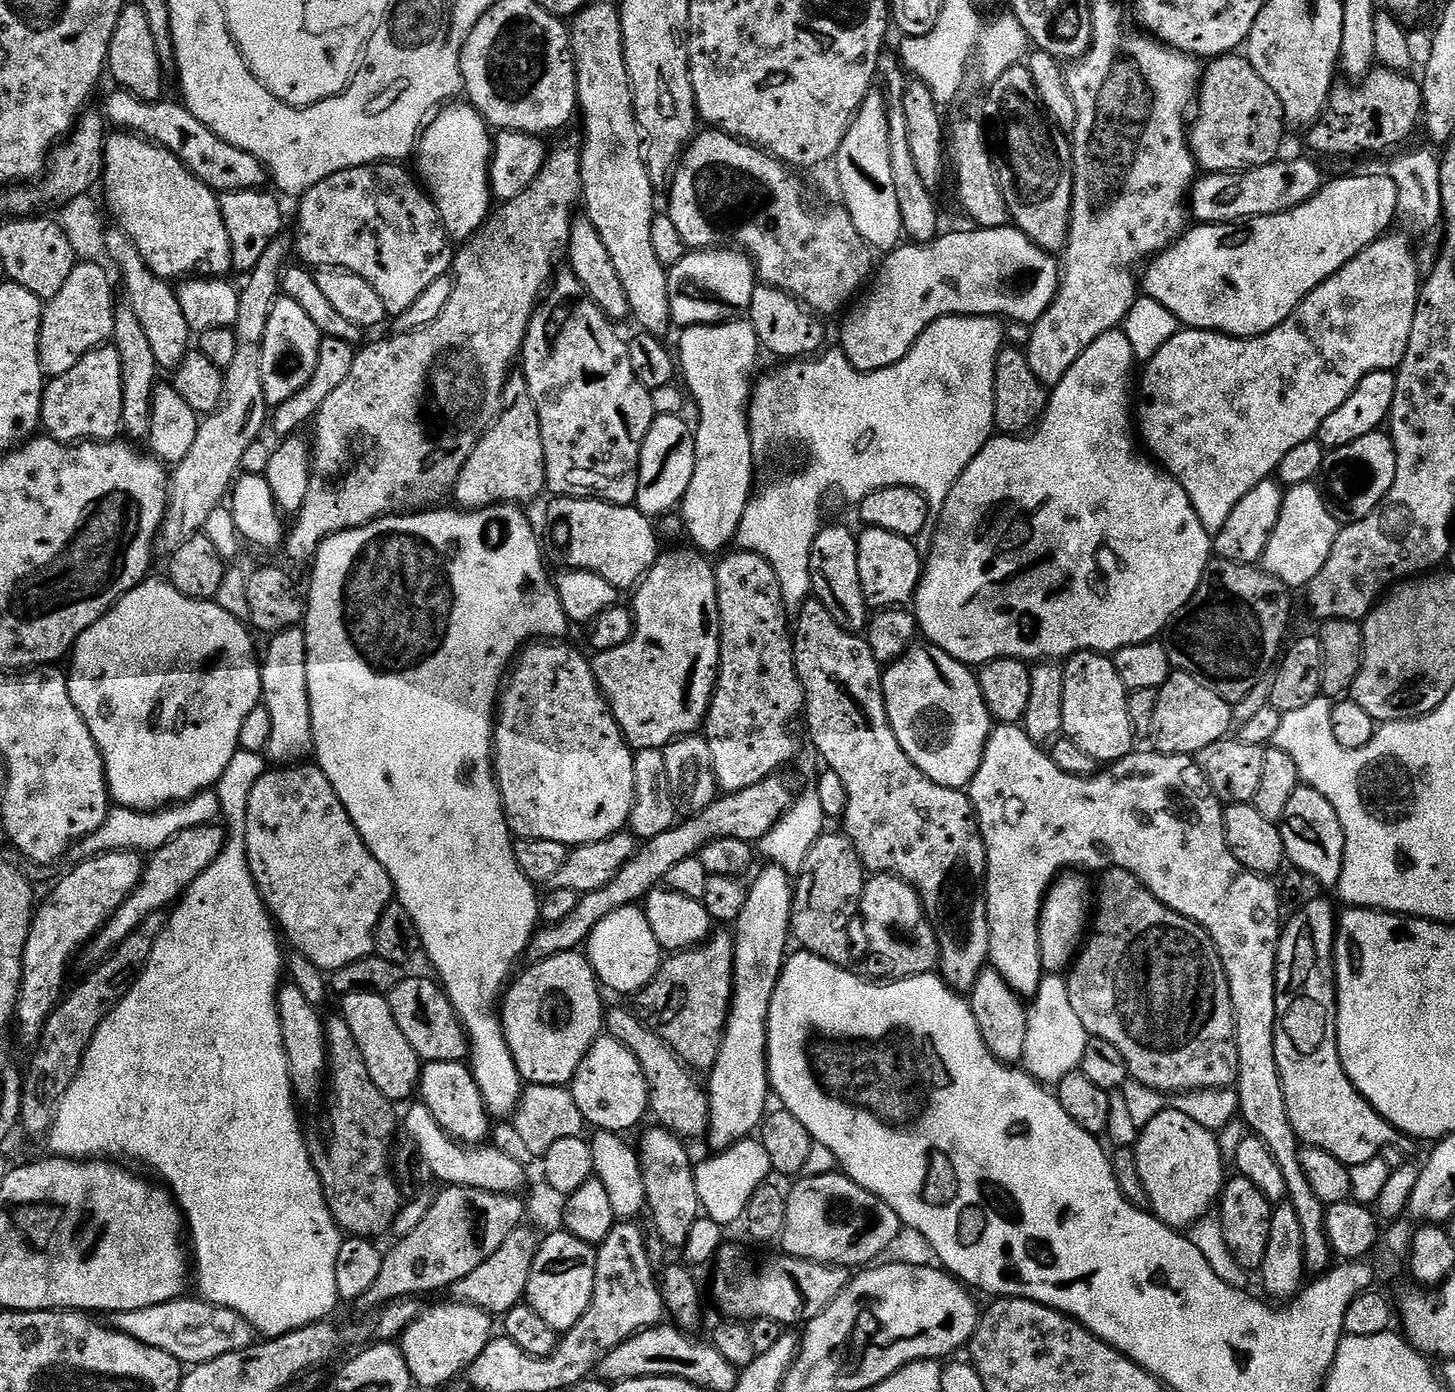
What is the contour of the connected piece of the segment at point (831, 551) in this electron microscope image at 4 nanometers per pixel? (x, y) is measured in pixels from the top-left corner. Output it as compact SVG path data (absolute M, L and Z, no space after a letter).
M825 523L821 527L810 550L810 578L811 595L820 600L826 610L830 610L830 618L834 618L834 622L838 622L838 626L842 626L847 632L863 633L870 619L870 609L862 594L862 578L858 578L858 536L855 531L852 533L844 524Z

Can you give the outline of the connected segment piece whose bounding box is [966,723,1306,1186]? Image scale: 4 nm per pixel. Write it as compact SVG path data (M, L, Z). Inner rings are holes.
M997 723L993 727L992 732L989 733L988 740L984 743L984 753L981 756L980 765L974 774L971 784L966 789L968 798L972 802L972 809L976 811L976 821L980 827L982 842L986 846L988 872L984 875L984 897L986 898L986 914L988 915L988 929L990 930L988 964L994 970L998 970L998 974L1002 974L1002 978L1010 986L1010 990L1014 990L1017 996L1021 998L1035 996L1038 986L1044 981L1046 975L1042 966L1042 950L1040 949L1040 911L1044 905L1048 889L1051 888L1056 877L1065 870L1087 870L1089 873L1099 874L1107 872L1110 868L1121 868L1130 874L1134 874L1134 878L1138 878L1138 882L1142 882L1142 886L1146 886L1146 890L1150 890L1150 894L1154 894L1154 898L1158 898L1158 902L1162 902L1170 910L1174 910L1178 914L1190 918L1198 926L1202 926L1206 930L1208 937L1214 942L1224 967L1224 973L1228 979L1230 998L1232 999L1232 1016L1236 1019L1238 1074L1236 1075L1234 1089L1240 1099L1239 1119L1244 1121L1247 1131L1253 1137L1260 1139L1265 1144L1266 1150L1270 1152L1280 1165L1280 1170L1285 1176L1286 1184L1288 1186L1299 1186L1302 1182L1306 1182L1306 1174L1302 1174L1296 1131L1290 1126L1290 1118L1286 1114L1286 1098L1282 1090L1280 1071L1278 1070L1278 1062L1274 1054L1274 1034L1276 1033L1276 951L1280 945L1280 933L1282 931L1282 909L1277 892L1278 888L1269 877L1259 876L1257 872L1246 870L1242 866L1242 862L1238 862L1238 858L1234 858L1234 854L1230 854L1228 843L1226 842L1226 834L1224 833L1224 808L1221 801L1211 794L1203 796L1202 793L1196 792L1195 786L1188 781L1188 764L1190 768L1190 760L1186 756L1167 756L1161 752L1151 750L1145 750L1145 752L1133 750L1128 755L1123 756L1122 759L1109 763L1105 767L1108 768L1105 772L1103 769L1097 771L1095 776L1075 776L1074 774L1066 774L1066 770L1058 770L1058 766L1054 766L1051 755L1041 745L1034 743L1025 734L1020 724Z

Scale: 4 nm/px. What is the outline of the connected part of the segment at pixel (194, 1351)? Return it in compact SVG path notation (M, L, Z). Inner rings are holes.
M203 1298L188 1299L162 1302L142 1310L111 1313L111 1327L154 1350L170 1354L184 1366L210 1362L214 1358L222 1358L222 1354L234 1354L234 1350L248 1348L254 1343L254 1329L242 1314L210 1304Z

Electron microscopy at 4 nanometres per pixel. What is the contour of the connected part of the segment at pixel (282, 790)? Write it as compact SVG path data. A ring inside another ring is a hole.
M301 762L291 766L276 766L267 770L254 783L254 788L250 791L249 806L246 811L246 850L248 851L248 868L252 871L252 877L256 880L256 885L260 887L260 895L264 897L265 904L268 905L269 913L274 917L279 931L286 937L288 935L289 945L300 951L325 974L331 974L339 970L342 966L350 966L350 962L358 962L362 958L373 955L376 947L374 938L376 937L376 927L382 918L382 914L388 909L388 905L393 903L394 889L390 874L370 854L362 834L352 825L350 814L346 814L346 806L338 798L334 786L330 786L330 778L319 766L312 762Z

